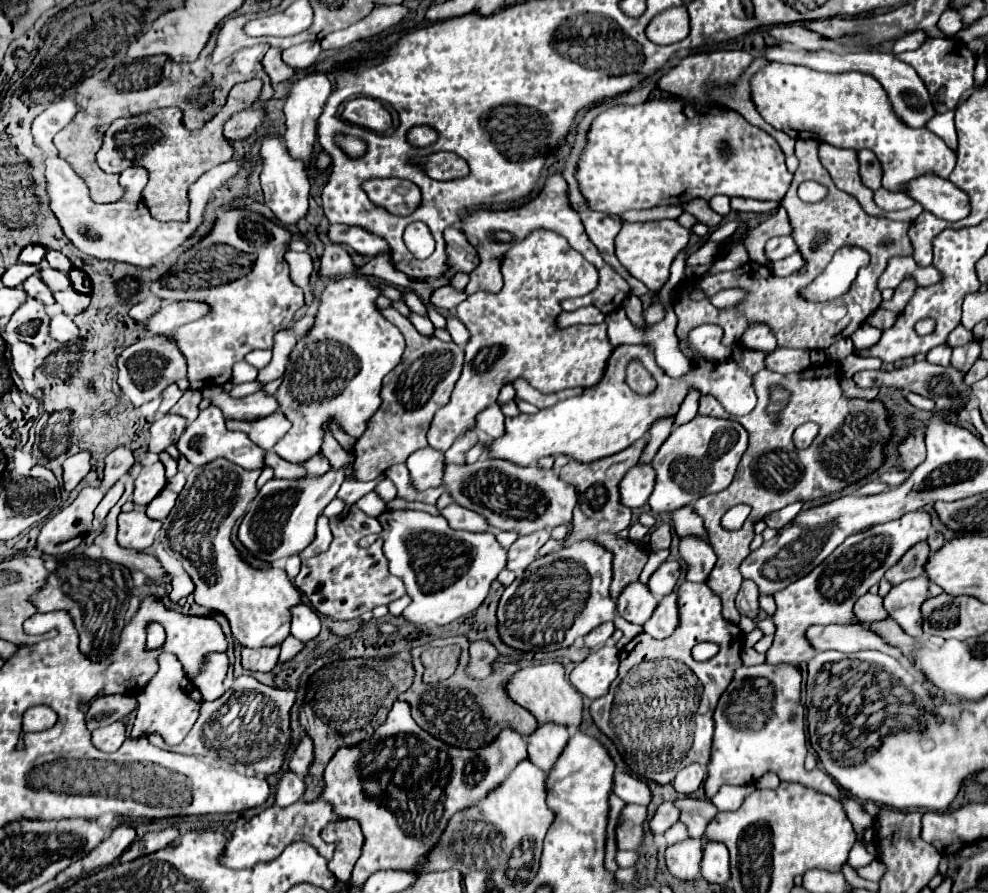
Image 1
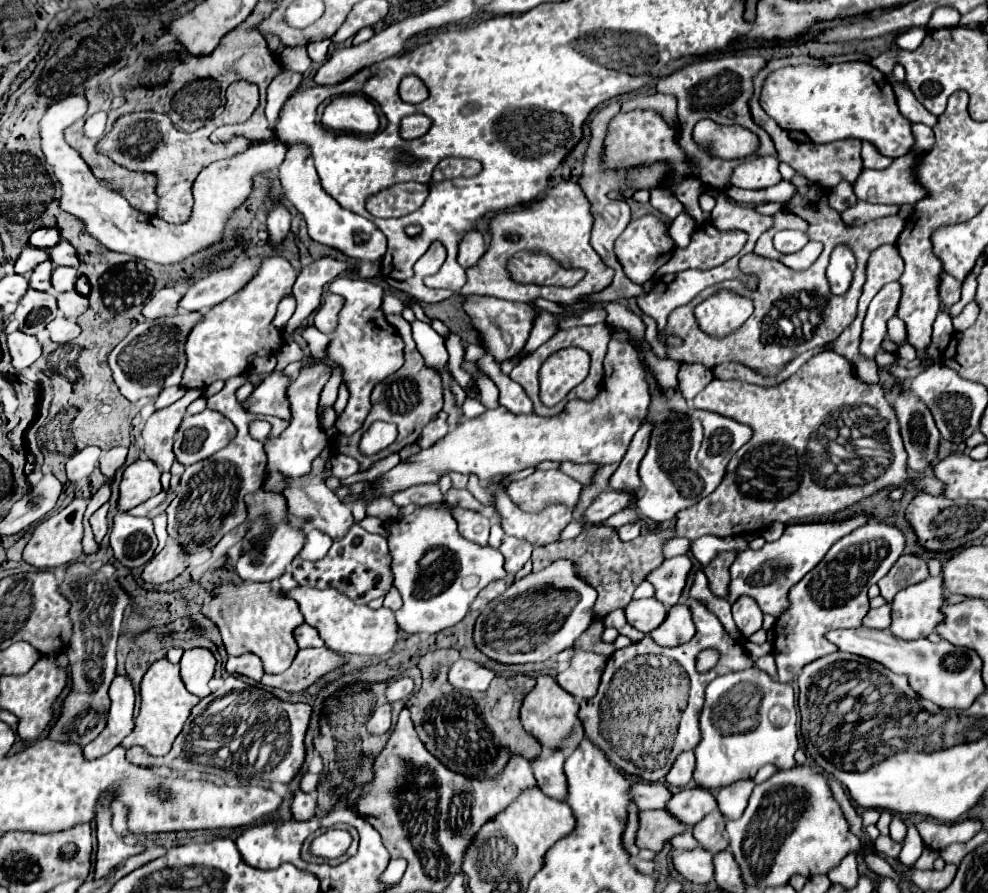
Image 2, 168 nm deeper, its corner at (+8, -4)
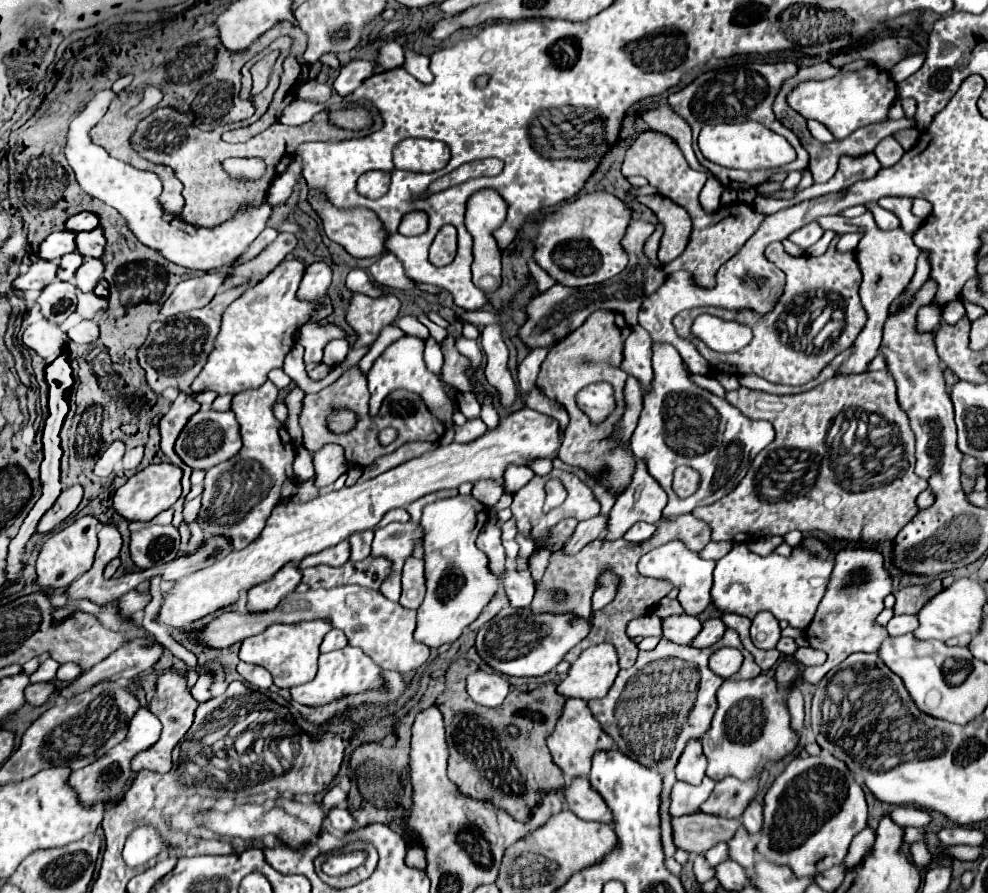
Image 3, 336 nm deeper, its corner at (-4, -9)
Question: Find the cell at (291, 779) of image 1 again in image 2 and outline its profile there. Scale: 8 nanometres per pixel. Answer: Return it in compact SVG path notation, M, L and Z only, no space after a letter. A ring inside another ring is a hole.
M296 791L294 799L292 799L292 815L296 819L310 819L312 815L316 815L318 807L316 807L316 797L304 791Z

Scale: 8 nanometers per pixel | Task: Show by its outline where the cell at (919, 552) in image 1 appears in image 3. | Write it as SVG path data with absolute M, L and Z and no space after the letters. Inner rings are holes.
M940 578L926 586L904 586L902 590L894 592L896 604L894 604L894 614L914 614L920 610L920 606L926 604L936 592L942 590Z

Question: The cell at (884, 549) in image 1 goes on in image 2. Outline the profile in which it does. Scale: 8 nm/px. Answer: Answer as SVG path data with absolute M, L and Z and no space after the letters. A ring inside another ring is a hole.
M870 521L852 531L852 549L848 547L848 541L840 539L818 563L818 567L790 589L792 607L774 625L774 657L780 683L790 683L808 663L838 651L838 647L828 643L824 635L832 629L852 629L862 625L862 619L870 609L868 587L878 583L902 553L904 535L894 525Z

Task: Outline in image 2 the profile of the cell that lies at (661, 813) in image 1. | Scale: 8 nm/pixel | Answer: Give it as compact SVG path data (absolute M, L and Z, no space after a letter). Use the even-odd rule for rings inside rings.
M694 787L694 789L684 789L680 793L676 793L666 809L680 819L682 823L688 825L696 825L700 819L704 819L704 815L712 813L716 809L716 797L712 791L706 791L702 787Z

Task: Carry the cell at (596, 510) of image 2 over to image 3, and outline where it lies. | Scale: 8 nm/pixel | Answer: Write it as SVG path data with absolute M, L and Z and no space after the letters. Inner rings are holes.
M598 514L594 518L588 518L588 520L582 520L578 522L572 538L568 540L568 546L564 546L564 550L568 554L576 554L578 550L582 550L588 542L596 540L598 536L604 534L604 530L608 528L608 516L604 514Z

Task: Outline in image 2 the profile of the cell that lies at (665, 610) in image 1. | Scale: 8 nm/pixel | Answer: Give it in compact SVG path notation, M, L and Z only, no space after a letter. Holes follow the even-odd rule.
M674 605L668 611L666 621L650 633L650 637L664 647L676 647L682 643L688 643L696 633L696 627L692 623L692 611L688 605Z

